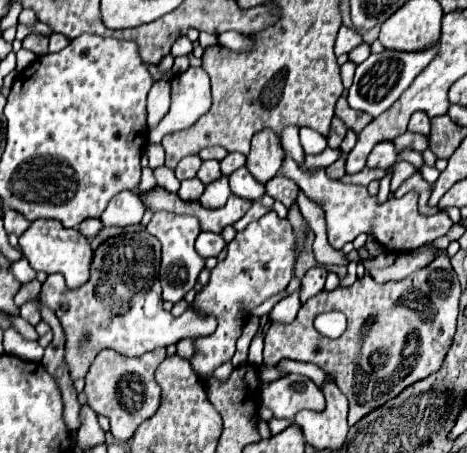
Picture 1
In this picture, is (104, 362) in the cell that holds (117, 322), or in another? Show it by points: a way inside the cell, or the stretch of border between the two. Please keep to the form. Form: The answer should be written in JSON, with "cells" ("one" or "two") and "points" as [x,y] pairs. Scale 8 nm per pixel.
{"cells":"two","points":[[84,378],[94,358],[102,350],[112,349],[124,356],[138,357],[156,348],[166,347]]}

